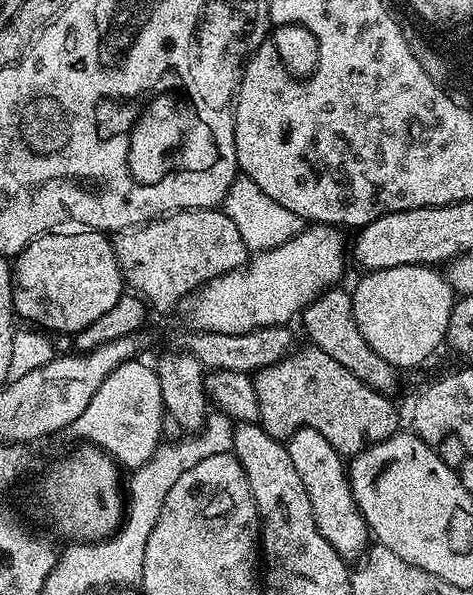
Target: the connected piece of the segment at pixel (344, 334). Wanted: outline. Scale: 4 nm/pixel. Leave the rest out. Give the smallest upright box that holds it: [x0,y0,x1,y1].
[300,290,399,396]

